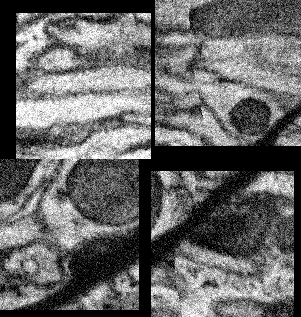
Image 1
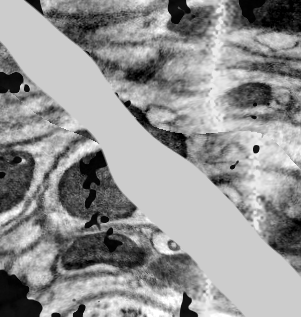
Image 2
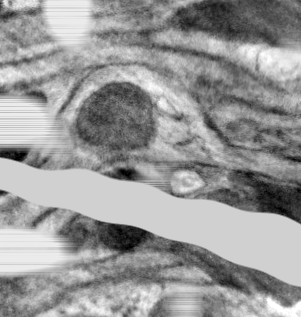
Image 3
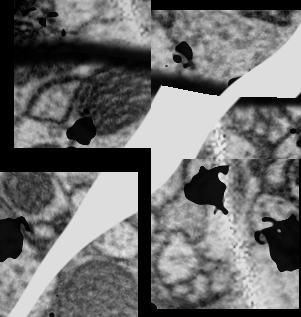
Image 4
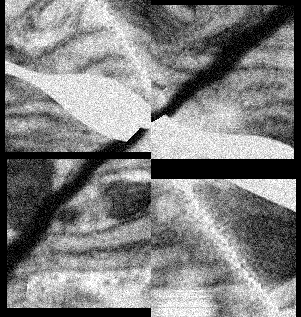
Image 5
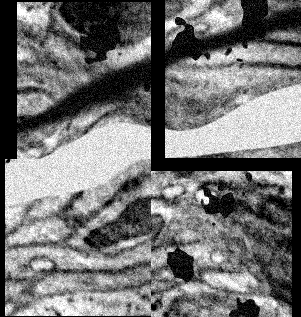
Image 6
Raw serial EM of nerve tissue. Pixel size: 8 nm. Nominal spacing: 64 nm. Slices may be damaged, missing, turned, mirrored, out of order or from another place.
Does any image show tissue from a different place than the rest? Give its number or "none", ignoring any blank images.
4

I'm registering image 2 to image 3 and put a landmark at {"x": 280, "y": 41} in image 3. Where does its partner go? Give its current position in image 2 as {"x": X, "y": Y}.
{"x": 276, "y": 28}

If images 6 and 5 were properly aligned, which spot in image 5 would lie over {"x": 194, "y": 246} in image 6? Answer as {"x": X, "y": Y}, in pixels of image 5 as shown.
{"x": 171, "y": 248}

